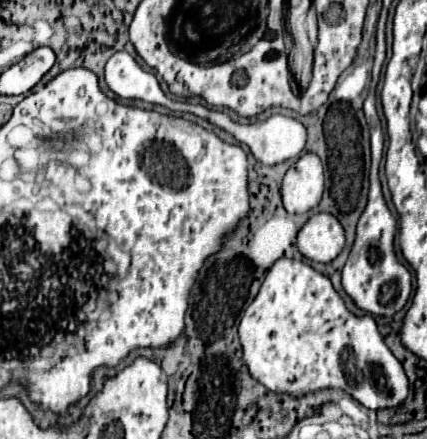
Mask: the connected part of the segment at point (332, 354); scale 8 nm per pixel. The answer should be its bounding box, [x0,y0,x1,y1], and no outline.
[239,259,409,409]

